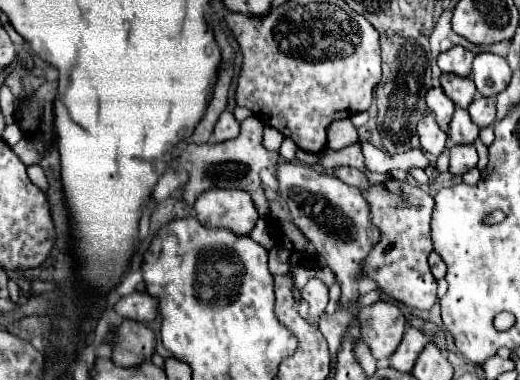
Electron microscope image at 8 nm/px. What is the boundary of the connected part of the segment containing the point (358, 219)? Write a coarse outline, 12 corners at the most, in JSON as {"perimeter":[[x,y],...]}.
{"perimeter":[[310,166],[276,168],[292,222],[342,288],[380,234],[358,188]]}

